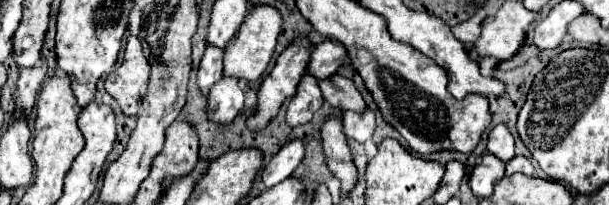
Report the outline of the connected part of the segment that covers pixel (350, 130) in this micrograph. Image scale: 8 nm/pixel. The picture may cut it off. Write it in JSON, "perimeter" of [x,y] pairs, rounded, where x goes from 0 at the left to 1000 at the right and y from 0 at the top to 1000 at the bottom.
{"perimeter":[[[598,532],[594,551],[581,551],[581,541],[565,541],[562,551],[562,610],[565,610],[565,659],[571,678],[581,678],[588,698],[601,698],[604,678],[611,678],[614,649],[614,551],[608,532]]]}

